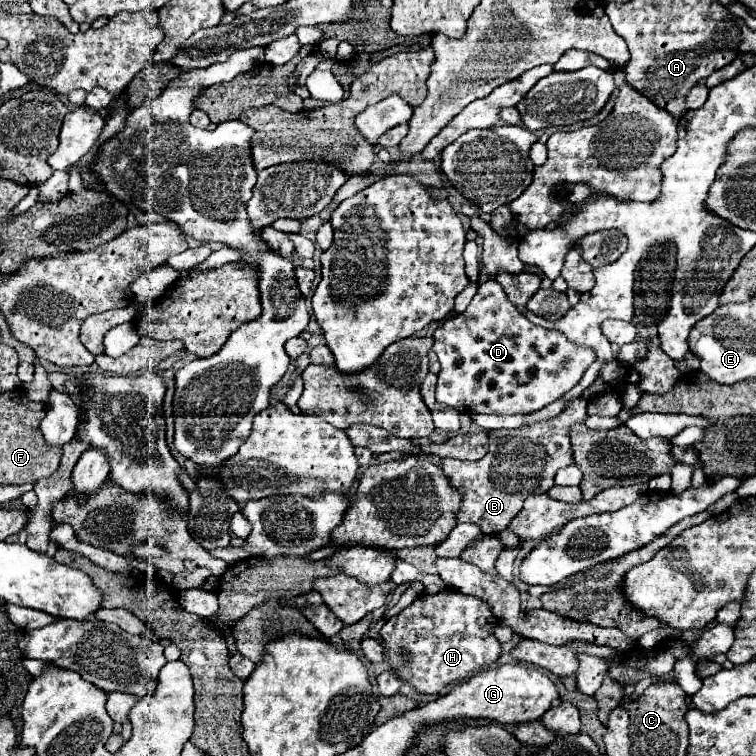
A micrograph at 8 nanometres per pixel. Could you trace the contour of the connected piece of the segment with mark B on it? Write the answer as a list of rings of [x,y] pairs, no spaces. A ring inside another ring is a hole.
[[[580,395],[580,397],[572,399],[570,403],[566,403],[566,409],[562,411],[562,415],[556,415],[554,419],[548,419],[548,421],[538,421],[538,423],[532,423],[532,425],[526,425],[526,427],[520,427],[520,429],[496,429],[496,431],[490,431],[490,433],[488,433],[488,443],[490,443],[490,449],[488,449],[488,453],[486,453],[480,461],[442,459],[442,471],[444,471],[444,475],[448,477],[450,485],[462,493],[462,507],[460,507],[460,511],[458,511],[458,523],[474,523],[474,525],[478,525],[478,527],[480,527],[480,531],[482,531],[484,535],[498,535],[500,531],[504,531],[504,529],[510,525],[510,521],[512,521],[512,519],[518,515],[518,511],[522,509],[522,503],[526,501],[526,489],[532,489],[532,487],[528,487],[526,483],[530,483],[530,481],[532,481],[534,491],[546,493],[546,491],[554,485],[554,475],[556,475],[556,471],[572,463],[572,449],[570,449],[570,435],[568,435],[568,431],[570,431],[570,427],[572,427],[574,423],[580,423],[580,421],[582,421],[582,417],[584,417],[584,421],[586,421],[586,417],[588,417],[588,413],[586,413],[586,405],[588,405],[588,399]]]

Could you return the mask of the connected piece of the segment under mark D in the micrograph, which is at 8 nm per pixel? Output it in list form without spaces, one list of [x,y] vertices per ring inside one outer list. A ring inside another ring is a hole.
[[[488,279],[488,281],[480,283],[480,285],[478,285],[478,293],[474,295],[474,299],[472,299],[472,303],[468,305],[468,309],[466,309],[464,313],[456,315],[454,319],[448,319],[442,327],[438,327],[436,333],[434,333],[434,339],[436,339],[436,341],[434,341],[432,351],[438,355],[440,365],[442,365],[442,369],[440,369],[440,373],[438,373],[436,399],[438,399],[440,403],[444,403],[444,405],[448,405],[448,407],[452,407],[452,409],[456,409],[456,411],[460,411],[460,413],[494,413],[494,415],[524,415],[524,413],[534,413],[534,411],[546,407],[548,403],[560,399],[566,391],[570,391],[570,389],[582,379],[586,367],[590,367],[590,363],[594,363],[594,351],[590,351],[590,347],[578,347],[578,345],[570,343],[564,333],[560,333],[560,331],[556,331],[556,329],[544,329],[544,327],[538,327],[538,325],[530,323],[530,321],[524,317],[524,313],[520,313],[520,311],[508,301],[506,293],[504,293],[502,287],[496,283],[496,279]]]

